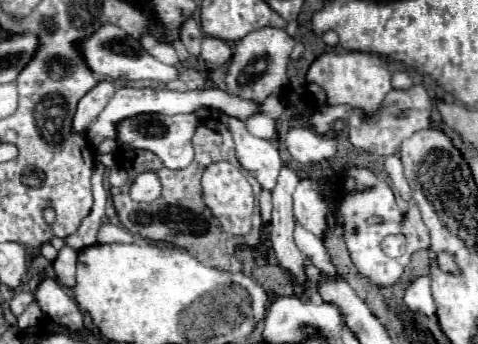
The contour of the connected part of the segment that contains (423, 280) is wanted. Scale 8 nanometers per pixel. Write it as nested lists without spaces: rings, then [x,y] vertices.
[[[415,277],[407,291],[405,291],[405,305],[413,311],[413,313],[423,313],[423,315],[433,315],[435,313],[435,303],[431,297],[431,289],[429,289],[429,277]]]

